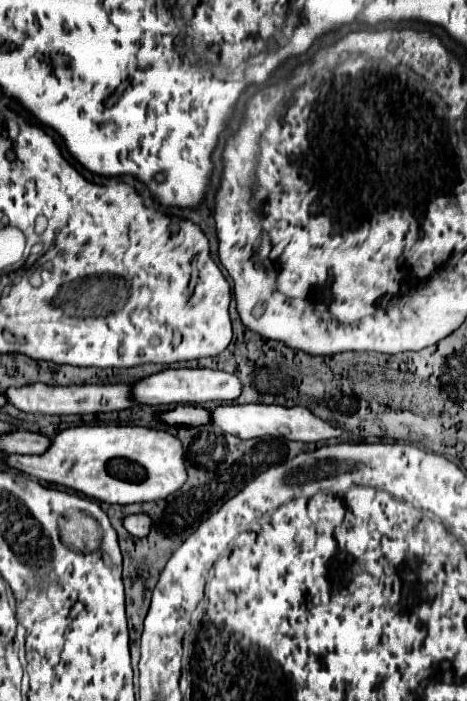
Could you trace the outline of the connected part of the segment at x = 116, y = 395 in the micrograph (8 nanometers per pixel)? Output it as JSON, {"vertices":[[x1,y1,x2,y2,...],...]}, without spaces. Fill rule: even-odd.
{"vertices":[[45,383,23,385,19,389,5,391,7,403,15,405,25,413,45,413,45,415,83,415,83,413,105,413,105,411,121,411,131,407,131,391,129,385,67,385,67,387,51,387]]}

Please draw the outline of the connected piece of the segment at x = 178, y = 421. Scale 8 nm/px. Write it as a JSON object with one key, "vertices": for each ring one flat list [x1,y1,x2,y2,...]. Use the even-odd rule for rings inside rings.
{"vertices":[[181,405,175,407,173,411,165,411,157,417,165,425,177,425,177,427,199,427,209,423,209,411,191,407,191,405]]}

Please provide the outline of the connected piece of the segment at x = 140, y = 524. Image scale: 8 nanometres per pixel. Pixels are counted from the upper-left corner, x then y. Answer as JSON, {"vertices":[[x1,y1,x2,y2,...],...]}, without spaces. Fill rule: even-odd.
{"vertices":[[127,515,123,519,123,527,133,535,133,537,145,537,147,529,151,525,151,519,147,515]]}

